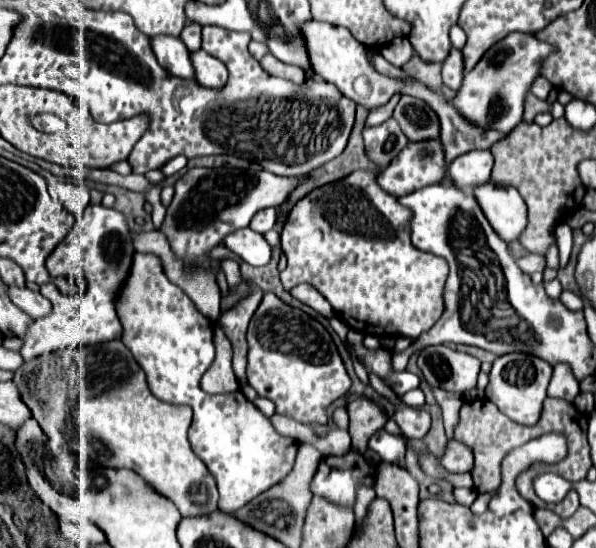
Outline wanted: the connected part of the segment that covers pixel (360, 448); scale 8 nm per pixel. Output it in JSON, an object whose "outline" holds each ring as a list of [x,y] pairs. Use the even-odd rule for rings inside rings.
{"outline":[[[351,400],[347,404],[347,412],[349,412],[349,434],[351,434],[351,450],[355,452],[363,452],[367,458],[381,462],[379,454],[373,450],[367,450],[367,442],[371,438],[371,434],[375,434],[377,430],[381,430],[387,422],[387,416],[381,412],[379,406],[375,406],[369,400]]]}

